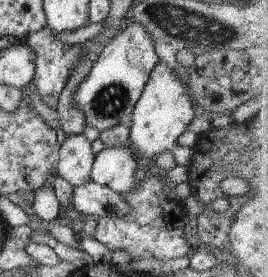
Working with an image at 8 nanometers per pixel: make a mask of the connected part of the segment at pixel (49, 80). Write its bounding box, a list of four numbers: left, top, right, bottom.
[26,24,83,109]

